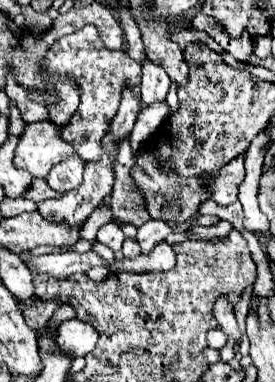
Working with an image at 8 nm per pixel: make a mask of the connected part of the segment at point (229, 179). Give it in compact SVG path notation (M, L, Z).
M244 156L224 164L216 176L200 176L200 180L216 204L228 206L236 202L238 184L244 180Z

